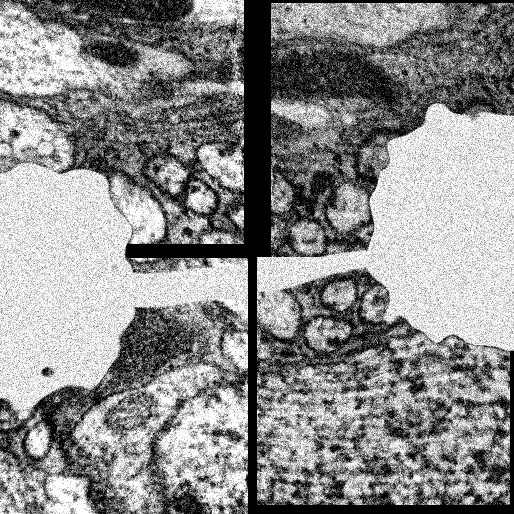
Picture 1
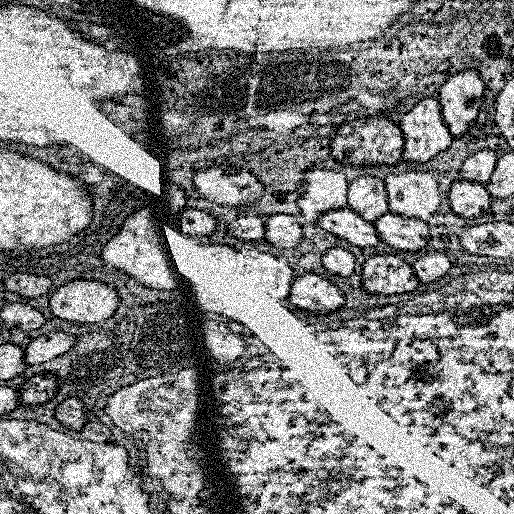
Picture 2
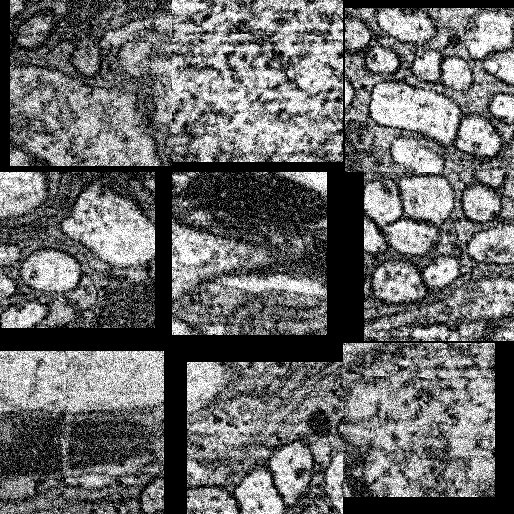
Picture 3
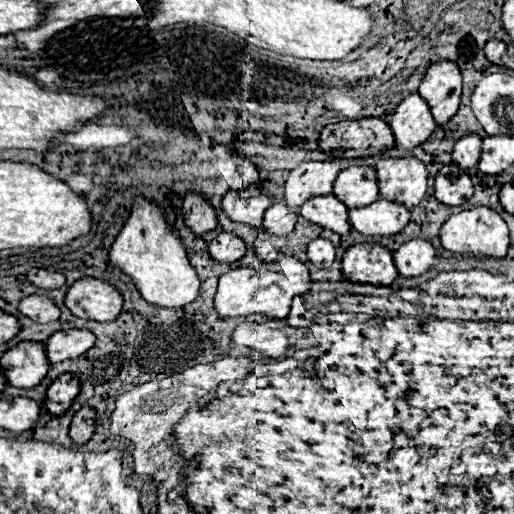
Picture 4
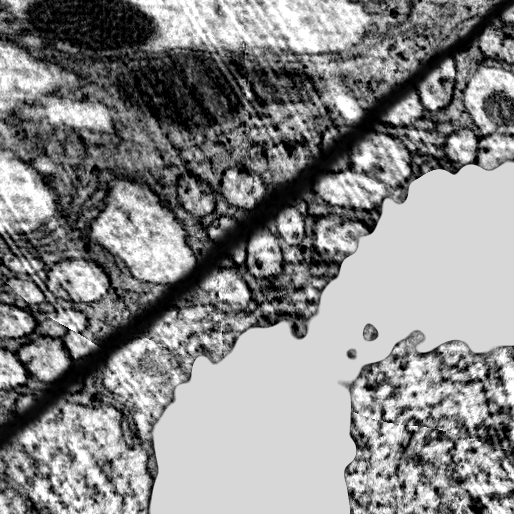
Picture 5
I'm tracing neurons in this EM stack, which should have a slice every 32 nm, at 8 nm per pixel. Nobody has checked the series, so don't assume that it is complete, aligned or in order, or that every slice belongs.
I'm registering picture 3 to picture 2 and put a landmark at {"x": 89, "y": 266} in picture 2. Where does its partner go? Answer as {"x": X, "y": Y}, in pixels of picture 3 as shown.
{"x": 52, "y": 240}

